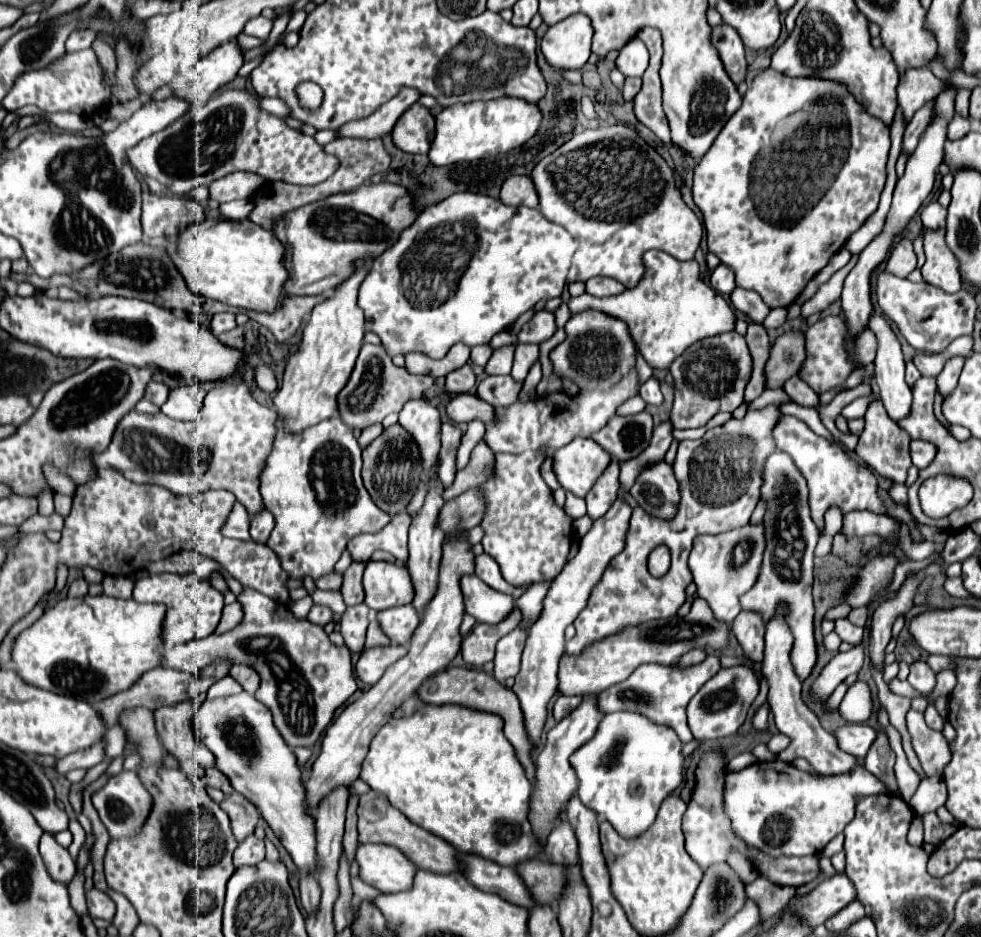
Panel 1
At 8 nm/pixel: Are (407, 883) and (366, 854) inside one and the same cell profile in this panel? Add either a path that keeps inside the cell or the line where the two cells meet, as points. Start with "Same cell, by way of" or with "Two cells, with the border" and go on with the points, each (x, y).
Same cell, by way of (386, 865)

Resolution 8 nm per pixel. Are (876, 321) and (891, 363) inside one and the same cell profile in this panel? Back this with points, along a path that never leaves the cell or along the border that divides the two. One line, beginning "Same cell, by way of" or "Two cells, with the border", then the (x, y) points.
Same cell, by way of (886, 342)

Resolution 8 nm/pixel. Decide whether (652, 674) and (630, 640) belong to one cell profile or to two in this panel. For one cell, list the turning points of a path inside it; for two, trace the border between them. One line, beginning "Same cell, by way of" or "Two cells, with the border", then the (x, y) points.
Two cells, with the border (598, 695), (601, 691), (626, 681), (635, 672), (635, 669), (641, 665), (659, 664), (669, 666), (674, 664)

